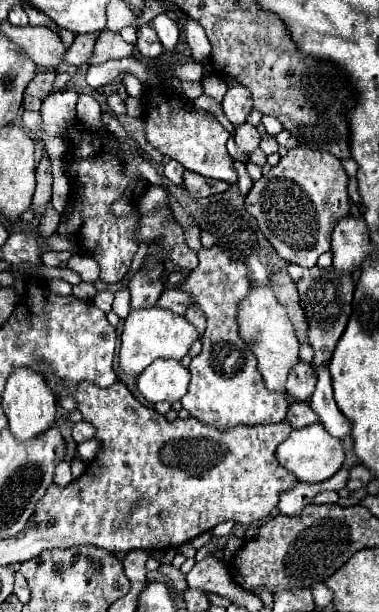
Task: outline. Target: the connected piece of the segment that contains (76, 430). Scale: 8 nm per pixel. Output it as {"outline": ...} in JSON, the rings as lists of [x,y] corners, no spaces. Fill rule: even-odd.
{"outline":[[[78,422],[78,424],[74,424],[74,428],[72,428],[72,436],[74,436],[76,442],[92,440],[94,434],[96,434],[96,428],[94,428],[92,424],[88,424],[88,422]]]}

